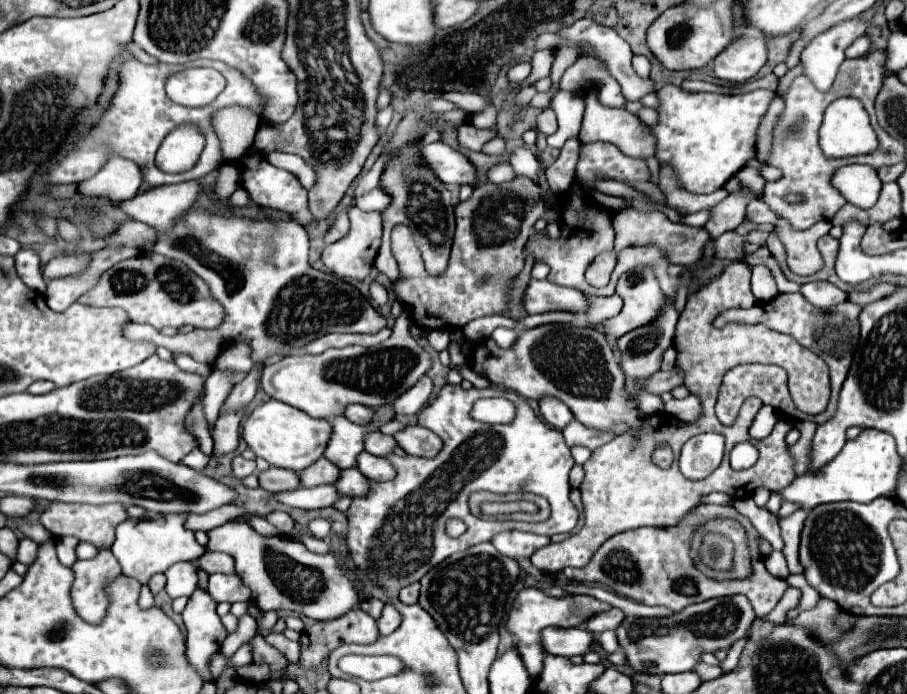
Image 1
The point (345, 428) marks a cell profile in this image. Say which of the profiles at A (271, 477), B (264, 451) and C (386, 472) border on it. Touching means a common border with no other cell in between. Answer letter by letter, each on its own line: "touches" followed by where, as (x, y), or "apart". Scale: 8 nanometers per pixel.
A: apart
B: touches (329, 437)
C: touches (356, 458)

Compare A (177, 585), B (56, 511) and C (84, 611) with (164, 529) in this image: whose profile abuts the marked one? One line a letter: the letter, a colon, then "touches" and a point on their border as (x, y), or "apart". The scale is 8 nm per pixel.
A: touches (183, 561)
B: touches (115, 529)
C: touches (116, 560)

